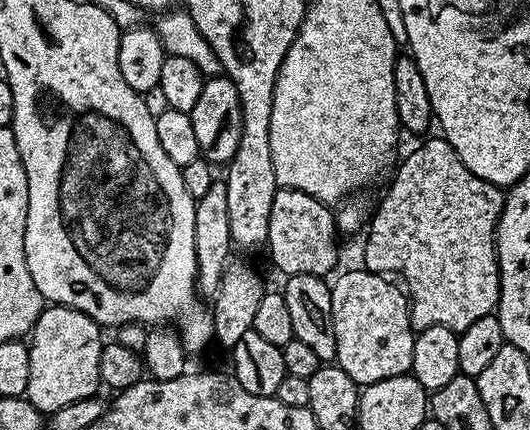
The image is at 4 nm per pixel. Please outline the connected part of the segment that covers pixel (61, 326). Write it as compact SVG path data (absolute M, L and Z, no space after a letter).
M44 306L29 336L29 385L26 399L38 411L54 413L82 399L92 398L101 387L99 366L105 344L98 323L72 307Z

